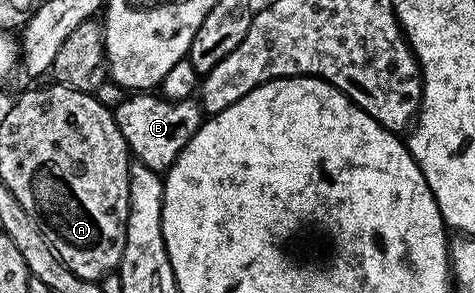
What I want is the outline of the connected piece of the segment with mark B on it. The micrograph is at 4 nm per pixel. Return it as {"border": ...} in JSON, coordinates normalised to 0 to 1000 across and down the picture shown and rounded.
{"border":[[[307,307],[267,328],[274,328],[267,341],[238,358],[236,379],[244,430],[253,430],[253,457],[261,457],[261,485],[274,502],[276,536],[312,580],[335,594],[356,587],[387,498],[396,498],[413,444],[421,444],[429,406],[423,352],[408,334],[354,341]]]}

